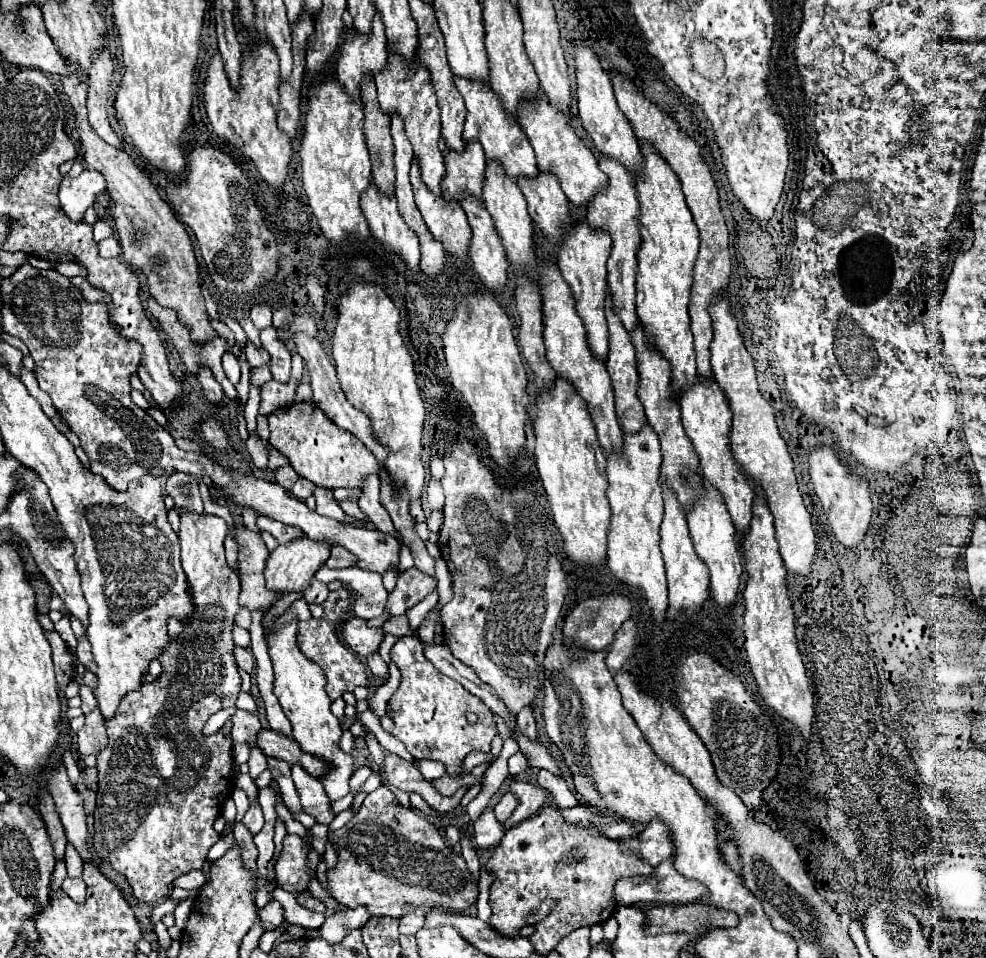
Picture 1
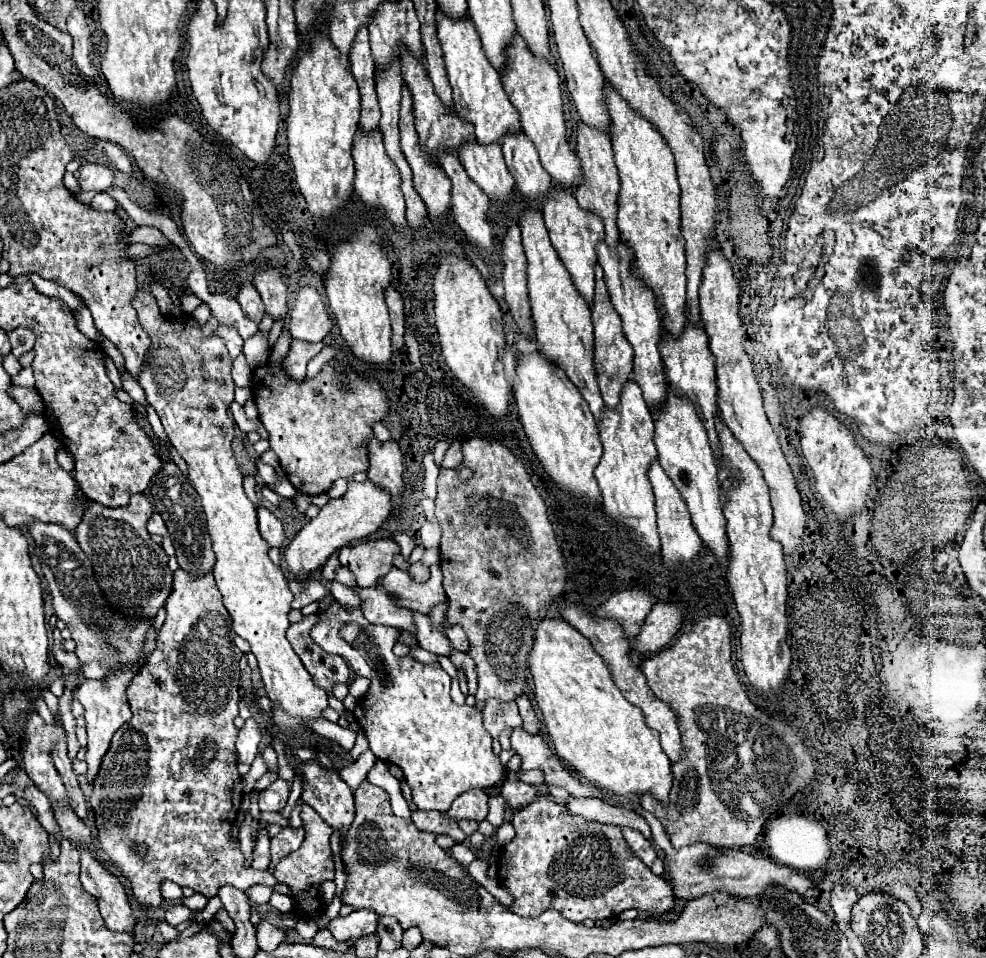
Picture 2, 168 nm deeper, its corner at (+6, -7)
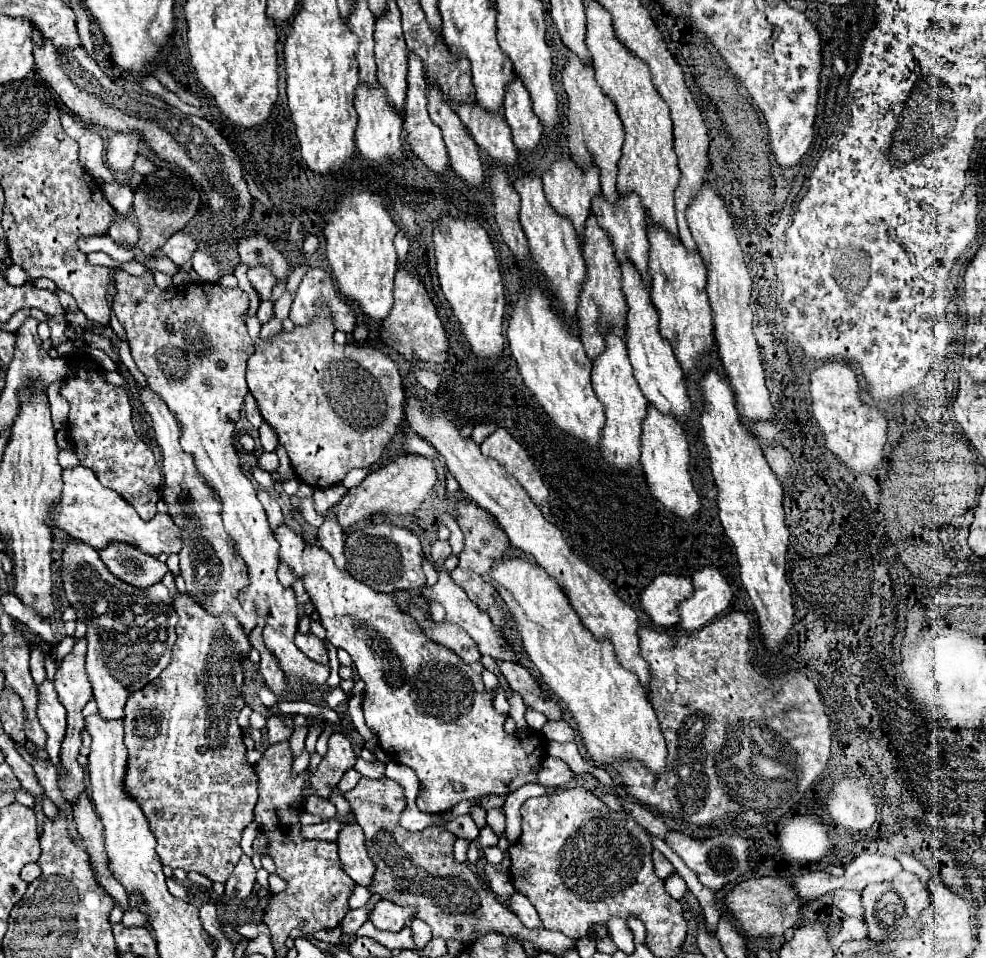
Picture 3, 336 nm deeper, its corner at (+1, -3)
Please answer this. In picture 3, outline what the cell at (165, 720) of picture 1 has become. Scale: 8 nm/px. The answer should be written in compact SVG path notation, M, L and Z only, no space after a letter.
M181 594L175 598L175 612L179 616L177 622L177 642L173 646L173 658L167 670L153 682L149 682L143 690L133 692L127 700L125 706L125 746L129 748L129 764L127 764L127 776L125 776L125 786L129 794L135 798L135 802L141 806L149 820L149 830L153 832L157 840L157 854L161 858L161 864L171 866L171 868L183 868L185 872L199 872L207 876L213 882L227 882L229 874L233 872L235 864L239 862L243 850L241 850L241 834L243 830L253 822L253 808L257 804L257 774L253 766L245 758L245 744L243 744L243 732L237 724L237 714L245 706L243 696L241 696L241 686L243 686L243 670L241 670L241 658L251 650L251 644L247 636L243 634L241 626L237 624L237 618L233 614L223 614L223 616L211 616L203 606L199 606L189 594Z

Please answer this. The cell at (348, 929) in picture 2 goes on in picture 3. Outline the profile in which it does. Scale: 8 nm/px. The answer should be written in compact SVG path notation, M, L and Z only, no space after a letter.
M381 900L375 904L375 910L371 912L369 918L377 930L401 932L405 926L411 924L415 914L417 912L413 912L413 908L405 908L405 906L397 906L393 902Z

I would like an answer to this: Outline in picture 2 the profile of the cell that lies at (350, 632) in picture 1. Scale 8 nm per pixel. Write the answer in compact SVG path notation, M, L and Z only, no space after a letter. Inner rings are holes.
M332 602L332 606L326 612L322 612L310 636L322 650L342 656L356 674L366 676L372 682L366 696L358 700L358 706L354 708L354 718L364 728L370 740L370 750L376 754L376 758L382 762L396 764L404 770L404 778L412 788L412 800L420 810L446 812L458 794L468 792L472 788L488 788L492 784L502 782L504 768L498 756L492 752L492 736L486 732L482 724L482 712L474 706L456 706L452 702L450 676L440 666L424 666L416 662L412 656L396 658L392 652L392 630L396 628L370 624L360 610L348 612L340 604ZM346 624L360 626L360 634L354 642L346 642L340 636L340 630Z

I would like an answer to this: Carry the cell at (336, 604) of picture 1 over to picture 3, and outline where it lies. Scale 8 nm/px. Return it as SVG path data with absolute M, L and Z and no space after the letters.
M297 632L295 644L297 644L297 648L299 648L307 658L311 658L313 662L317 662L317 664L327 664L327 662L329 662L325 644L323 644L323 640L319 640L317 636Z

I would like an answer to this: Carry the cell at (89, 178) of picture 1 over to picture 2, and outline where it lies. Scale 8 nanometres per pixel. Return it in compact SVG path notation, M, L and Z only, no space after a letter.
M84 162L78 170L78 186L82 192L106 192L112 186L114 170L104 164L90 164Z

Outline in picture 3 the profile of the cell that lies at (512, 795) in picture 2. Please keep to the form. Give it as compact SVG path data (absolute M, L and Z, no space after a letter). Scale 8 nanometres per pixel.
M545 758L543 762L543 770L539 776L539 784L541 786L563 786L567 782L571 782L577 774L567 766L567 762L563 762L561 758Z

